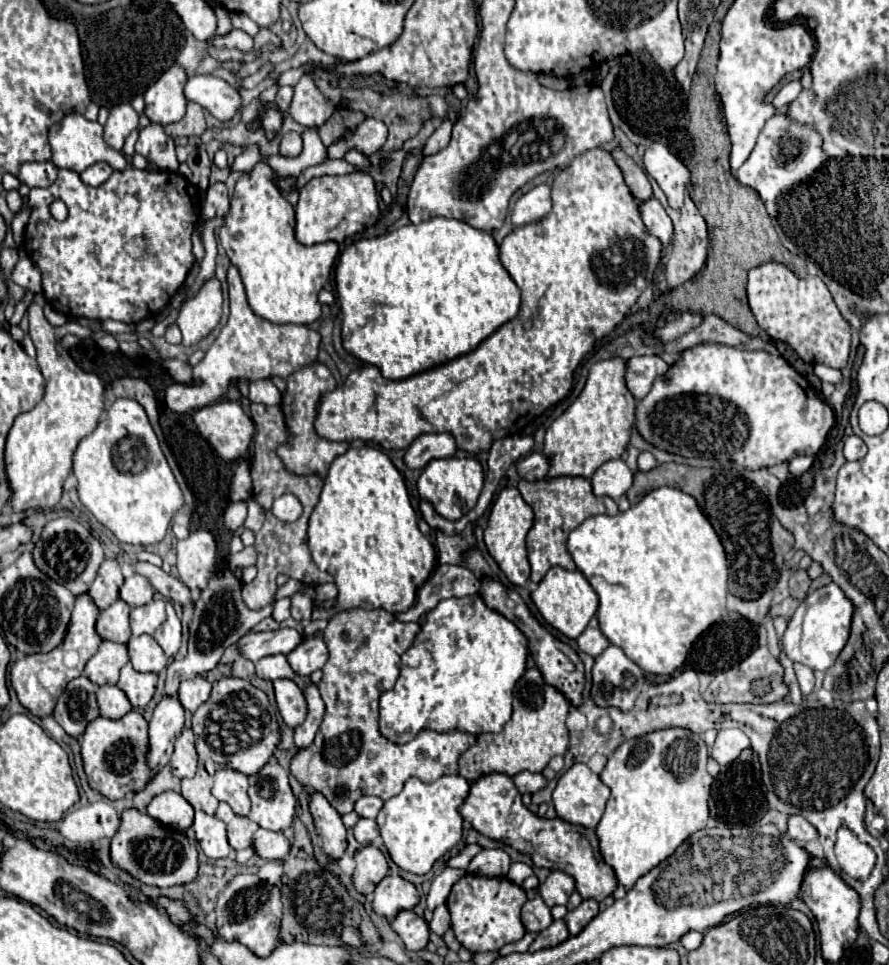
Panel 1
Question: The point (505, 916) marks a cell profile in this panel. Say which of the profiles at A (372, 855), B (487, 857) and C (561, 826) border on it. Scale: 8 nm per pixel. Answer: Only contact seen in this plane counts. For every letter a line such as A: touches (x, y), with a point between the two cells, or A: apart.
A: apart
B: touches (485, 874)
C: apart

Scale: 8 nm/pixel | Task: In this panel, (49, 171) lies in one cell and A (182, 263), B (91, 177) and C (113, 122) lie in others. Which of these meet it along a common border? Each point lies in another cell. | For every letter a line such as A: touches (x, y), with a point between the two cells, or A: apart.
A: touches (47, 186)
B: apart
C: apart

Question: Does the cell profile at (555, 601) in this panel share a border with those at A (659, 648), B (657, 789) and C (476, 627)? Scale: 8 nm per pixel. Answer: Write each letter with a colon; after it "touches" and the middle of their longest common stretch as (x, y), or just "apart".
A: touches (592, 588)
B: apart
C: apart

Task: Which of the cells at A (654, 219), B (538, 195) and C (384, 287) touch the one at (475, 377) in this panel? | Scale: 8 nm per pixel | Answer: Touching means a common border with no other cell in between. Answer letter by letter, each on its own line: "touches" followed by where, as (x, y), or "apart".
A: touches (647, 228)
B: touches (545, 214)
C: touches (471, 350)

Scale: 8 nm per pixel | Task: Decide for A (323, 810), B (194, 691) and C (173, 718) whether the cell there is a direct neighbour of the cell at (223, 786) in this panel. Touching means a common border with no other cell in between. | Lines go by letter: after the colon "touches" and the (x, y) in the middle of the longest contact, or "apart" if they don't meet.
A: apart
B: apart
C: apart

